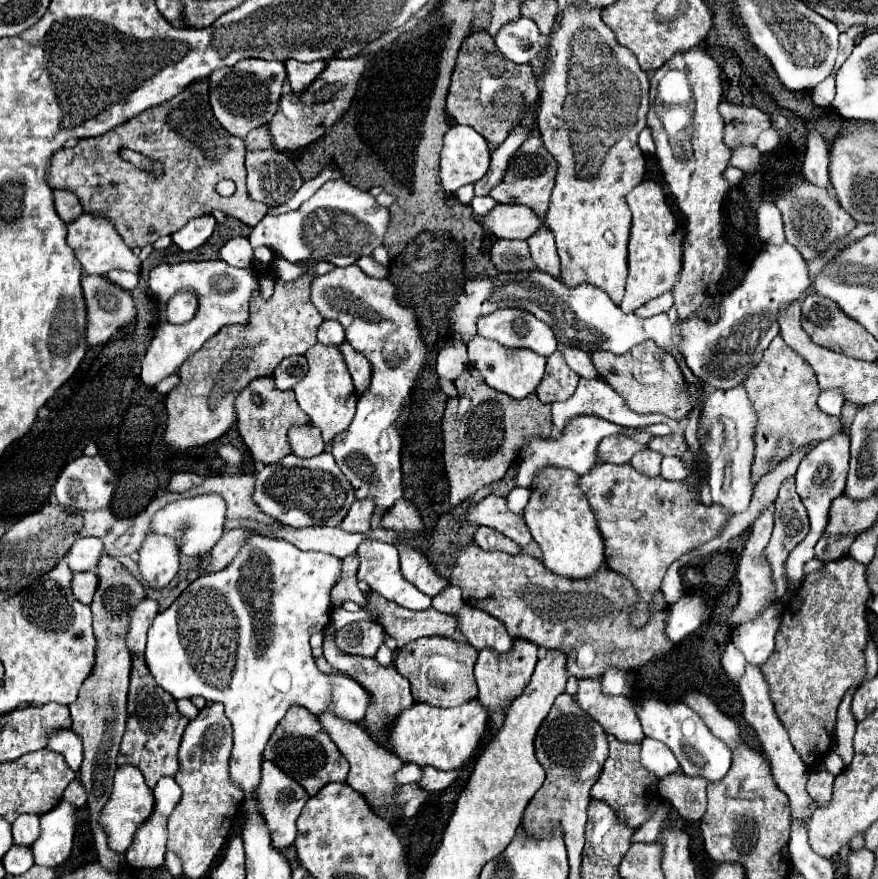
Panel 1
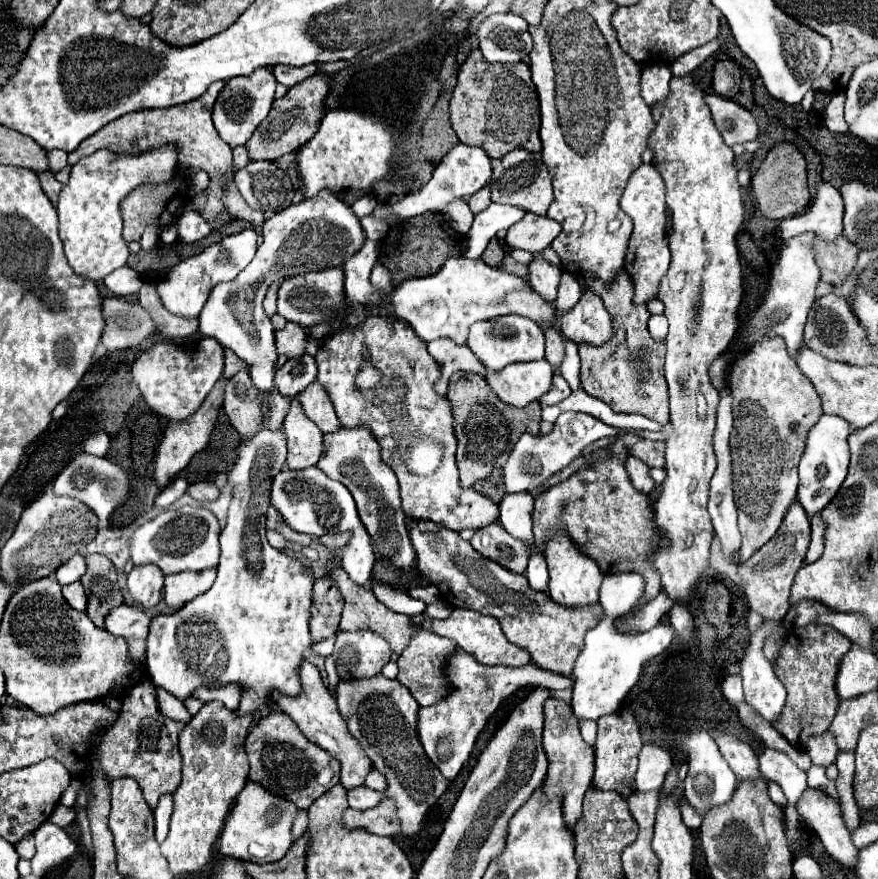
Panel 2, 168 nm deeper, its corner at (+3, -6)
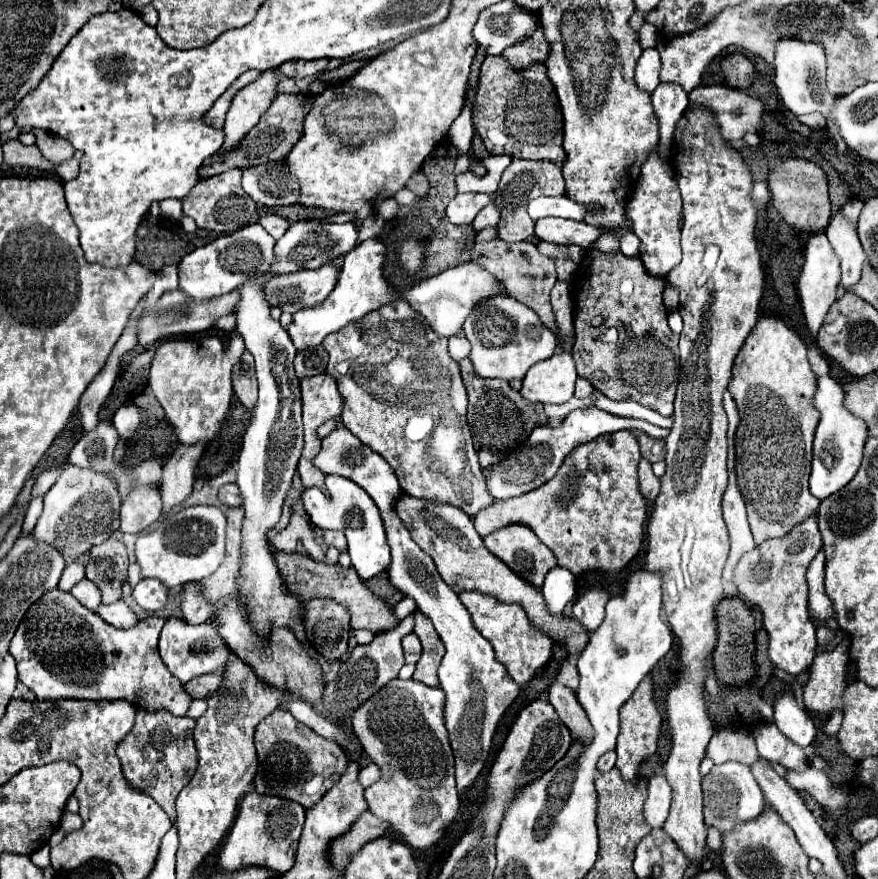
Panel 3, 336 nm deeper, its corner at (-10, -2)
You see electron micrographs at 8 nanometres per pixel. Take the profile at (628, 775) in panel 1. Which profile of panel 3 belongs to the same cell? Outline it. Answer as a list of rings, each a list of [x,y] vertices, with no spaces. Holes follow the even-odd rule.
[[[647,677],[647,679],[643,679],[643,683],[639,683],[639,687],[631,695],[631,699],[621,707],[621,731],[619,731],[619,739],[617,739],[617,763],[615,763],[615,767],[621,771],[621,775],[625,779],[637,777],[639,765],[649,755],[653,755],[657,751],[661,721],[663,721],[661,713],[657,711],[657,705],[653,699],[653,681],[651,681],[651,677]]]

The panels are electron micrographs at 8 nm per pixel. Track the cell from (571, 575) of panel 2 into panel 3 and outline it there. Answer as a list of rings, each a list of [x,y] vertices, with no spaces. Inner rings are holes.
[[[591,587],[583,595],[579,595],[577,601],[573,601],[571,615],[587,629],[587,633],[593,633],[603,623],[607,601],[609,601],[607,591],[603,591],[601,587]]]

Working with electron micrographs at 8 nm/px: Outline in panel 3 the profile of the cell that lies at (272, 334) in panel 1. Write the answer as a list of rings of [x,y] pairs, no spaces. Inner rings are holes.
[[[179,445],[173,457],[163,467],[163,515],[167,515],[173,507],[181,505],[193,493],[193,469],[203,453],[203,447],[183,447]]]

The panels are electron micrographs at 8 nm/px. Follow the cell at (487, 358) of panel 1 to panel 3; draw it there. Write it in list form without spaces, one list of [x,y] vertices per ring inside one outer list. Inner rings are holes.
[[[555,353],[553,357],[535,363],[521,387],[521,395],[531,403],[565,403],[575,393],[575,361],[571,353]]]

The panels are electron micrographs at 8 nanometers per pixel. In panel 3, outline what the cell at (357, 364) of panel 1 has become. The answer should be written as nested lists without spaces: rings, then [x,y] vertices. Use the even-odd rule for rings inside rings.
[[[395,297],[377,311],[367,313],[363,319],[347,323],[347,327],[327,335],[323,347],[329,353],[327,373],[335,377],[345,399],[345,427],[393,467],[405,493],[451,503],[471,517],[493,503],[483,487],[483,471],[465,419],[467,391],[461,381],[459,363],[449,355],[447,339],[437,335],[419,311],[405,299]]]

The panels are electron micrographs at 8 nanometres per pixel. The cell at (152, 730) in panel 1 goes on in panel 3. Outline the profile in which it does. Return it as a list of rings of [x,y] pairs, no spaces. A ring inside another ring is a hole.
[[[137,711],[131,733],[119,743],[117,755],[123,765],[125,779],[145,795],[153,797],[163,811],[175,821],[175,799],[189,783],[197,769],[197,749],[193,743],[195,721],[189,717],[167,715],[165,711]]]

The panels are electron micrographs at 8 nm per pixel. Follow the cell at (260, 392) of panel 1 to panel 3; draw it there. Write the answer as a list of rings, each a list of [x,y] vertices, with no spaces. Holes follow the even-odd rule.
[[[245,351],[239,363],[233,367],[233,391],[239,397],[239,401],[249,411],[253,411],[257,399],[257,379],[253,371],[253,355],[249,351]]]

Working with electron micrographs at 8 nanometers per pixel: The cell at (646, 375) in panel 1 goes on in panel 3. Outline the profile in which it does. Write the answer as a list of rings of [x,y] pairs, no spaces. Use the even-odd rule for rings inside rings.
[[[591,249],[585,253],[575,277],[575,345],[573,359],[577,363],[579,377],[591,381],[591,385],[613,401],[637,401],[659,411],[665,417],[673,415],[673,399],[679,379],[679,335],[667,325],[667,307],[663,305],[665,279],[647,275],[639,257],[625,257],[623,253],[603,253]]]

